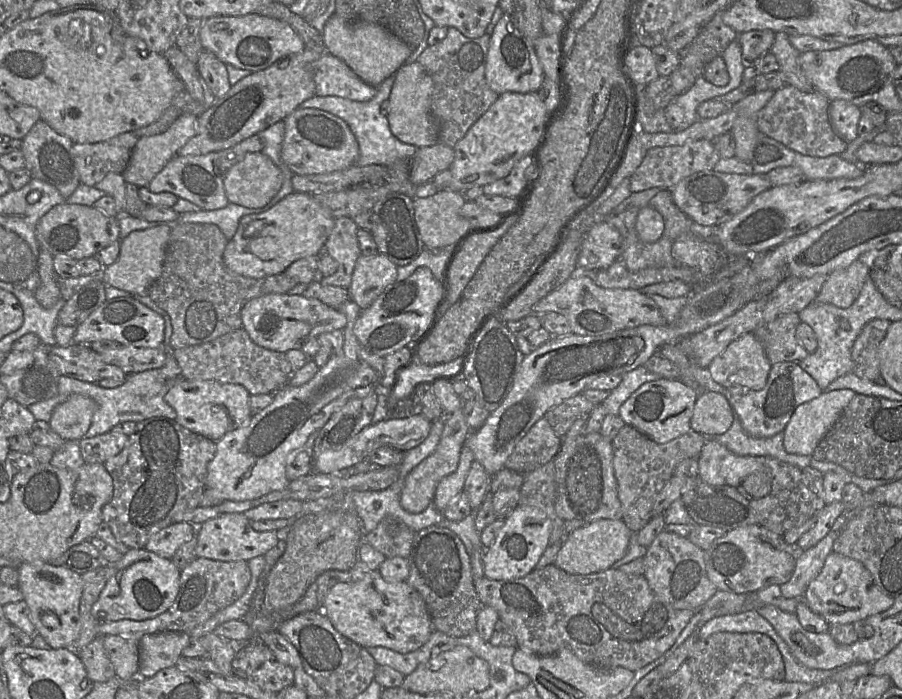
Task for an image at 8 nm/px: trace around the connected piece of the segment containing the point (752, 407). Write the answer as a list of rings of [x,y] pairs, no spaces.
[[[781,362],[771,366],[766,385],[761,390],[743,386],[726,388],[725,397],[738,415],[744,431],[755,438],[772,437],[782,432],[794,410],[821,395],[823,390],[797,362]]]

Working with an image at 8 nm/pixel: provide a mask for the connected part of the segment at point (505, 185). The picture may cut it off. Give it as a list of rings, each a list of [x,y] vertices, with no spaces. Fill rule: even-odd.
[[[526,155],[513,166],[509,174],[483,186],[483,194],[504,197],[519,197],[526,187],[528,171],[533,165],[533,158]]]

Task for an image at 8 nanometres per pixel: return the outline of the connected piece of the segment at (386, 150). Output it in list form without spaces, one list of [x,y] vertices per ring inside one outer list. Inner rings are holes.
[[[392,74],[386,78],[380,86],[377,87],[375,97],[367,102],[349,100],[338,96],[314,95],[302,102],[299,108],[316,108],[329,112],[344,120],[353,132],[359,145],[359,157],[355,163],[357,166],[372,164],[388,166],[397,160],[410,160],[419,147],[403,143],[396,138],[389,128],[387,116],[380,113],[381,103],[389,98],[395,77],[396,75]]]

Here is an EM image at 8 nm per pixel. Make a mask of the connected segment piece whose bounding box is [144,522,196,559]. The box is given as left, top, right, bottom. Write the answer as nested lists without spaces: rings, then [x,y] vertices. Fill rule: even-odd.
[[[189,522],[172,523],[152,535],[144,549],[161,558],[171,559],[177,549],[190,540],[196,533],[196,527]]]

